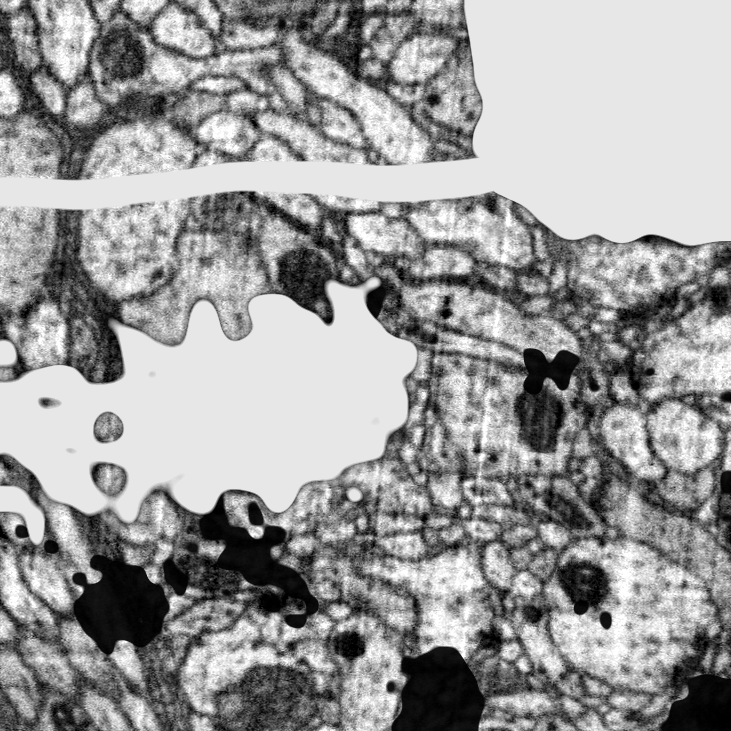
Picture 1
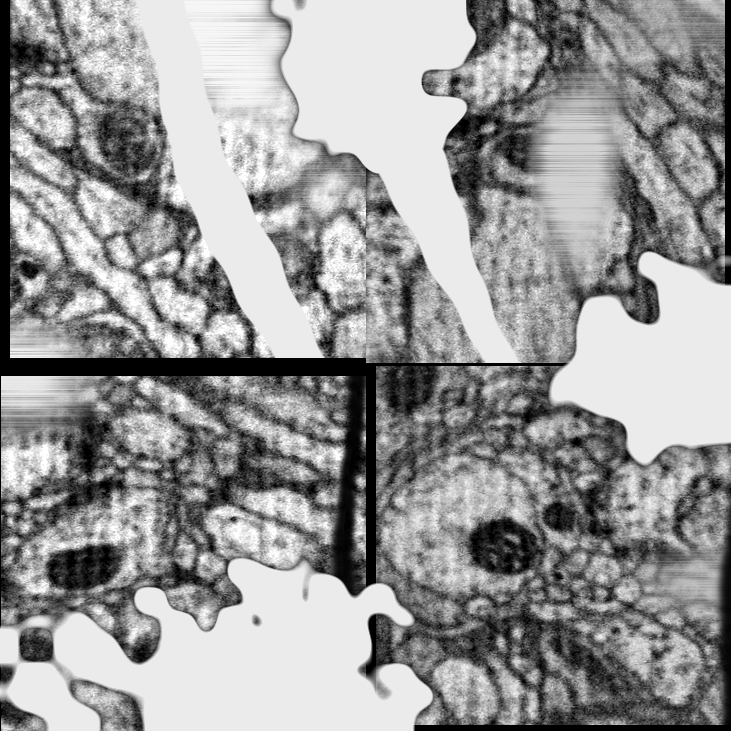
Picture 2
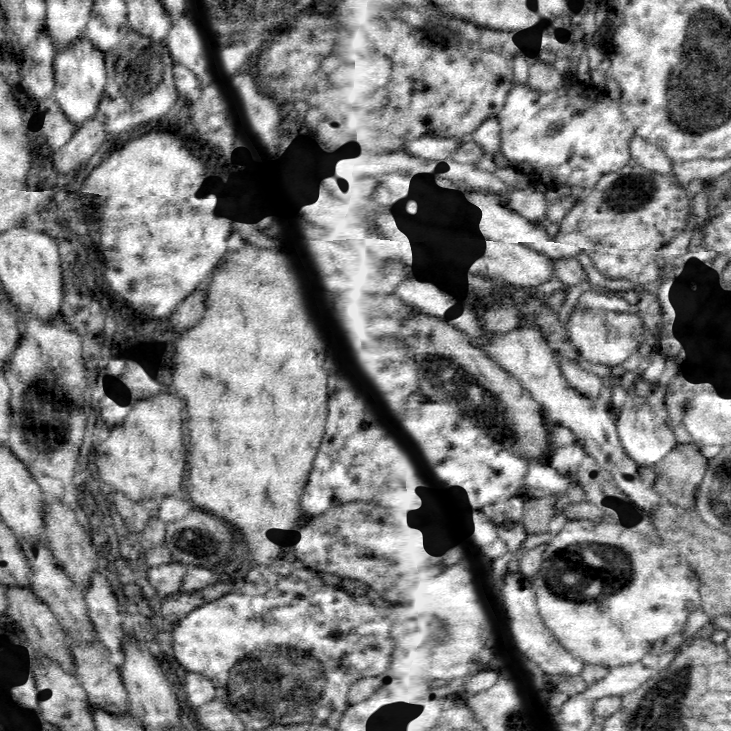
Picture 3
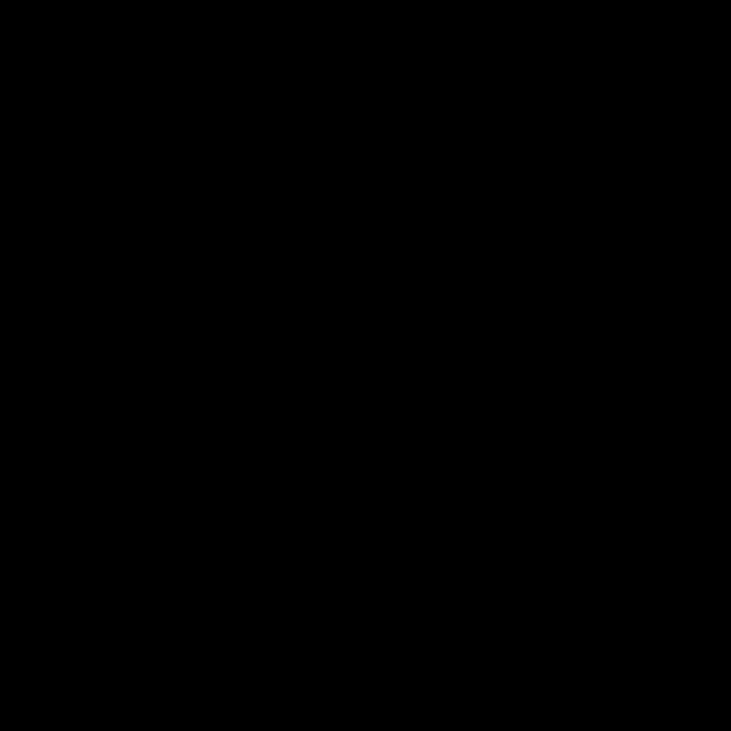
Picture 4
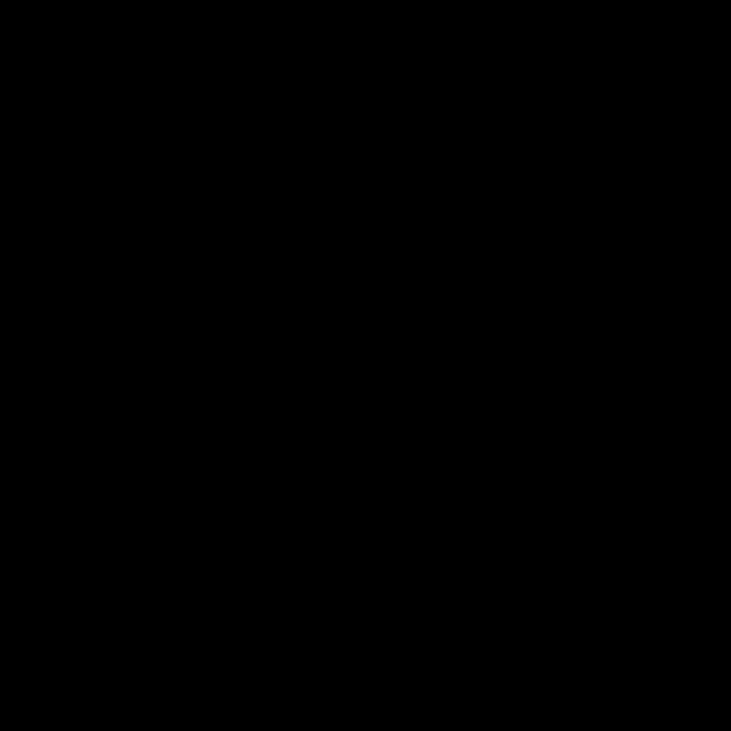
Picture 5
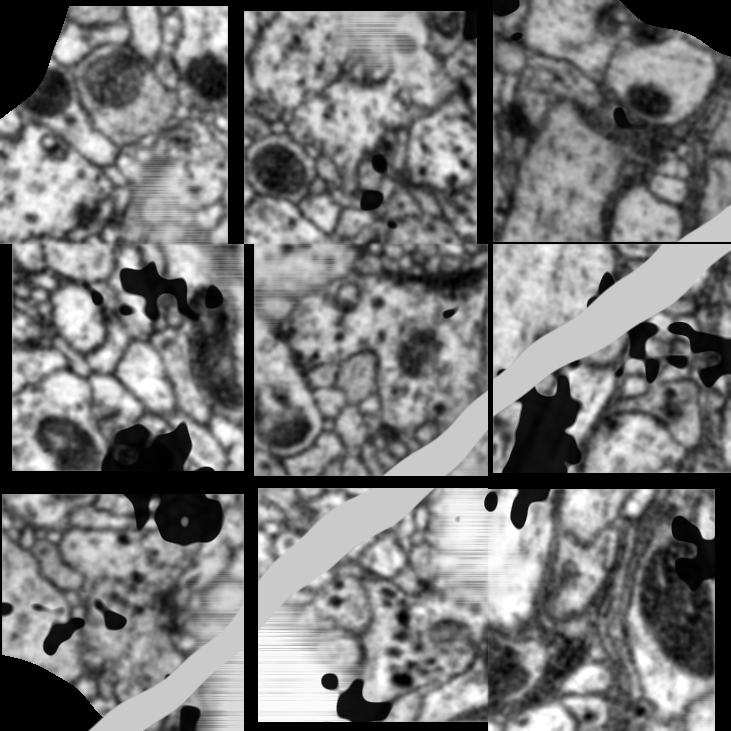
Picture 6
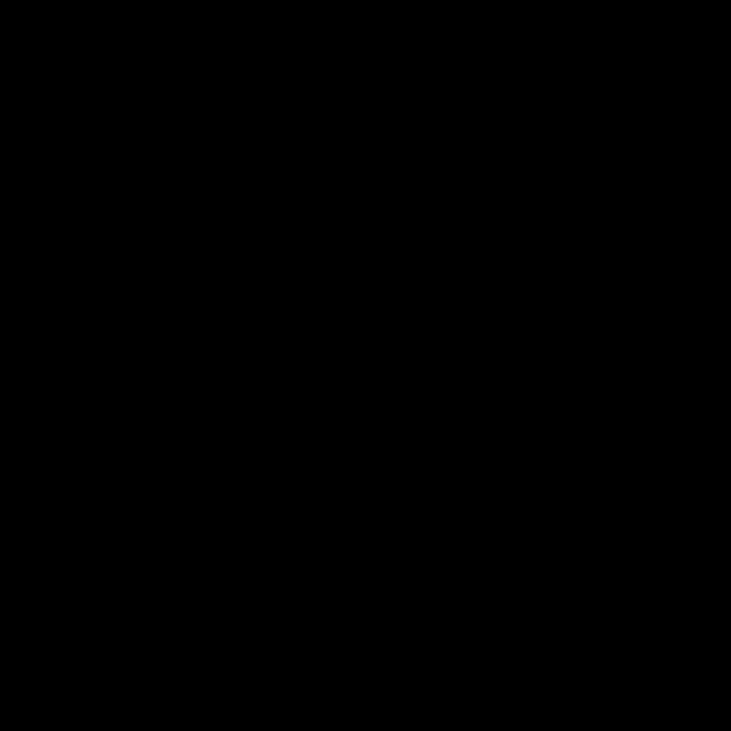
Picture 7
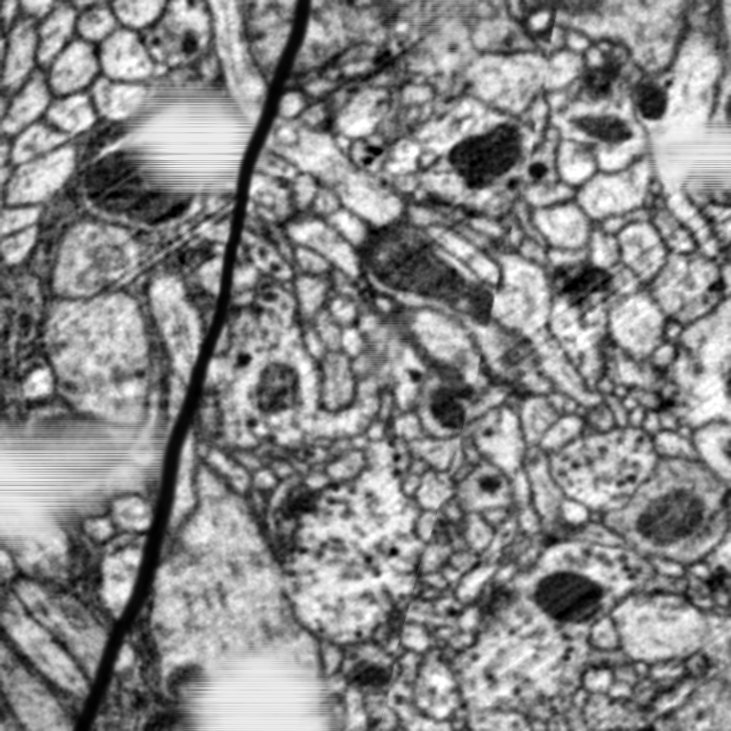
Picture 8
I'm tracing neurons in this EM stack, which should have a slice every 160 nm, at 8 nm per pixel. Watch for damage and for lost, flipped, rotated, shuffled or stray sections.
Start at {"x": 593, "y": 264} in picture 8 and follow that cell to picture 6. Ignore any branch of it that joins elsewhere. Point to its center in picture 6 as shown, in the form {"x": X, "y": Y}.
{"x": 104, "y": 359}

